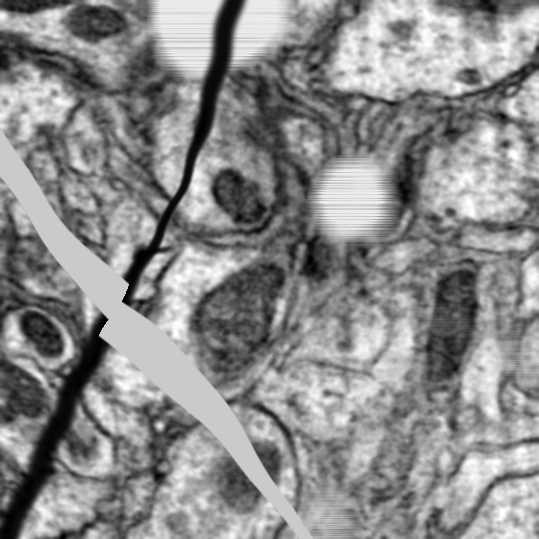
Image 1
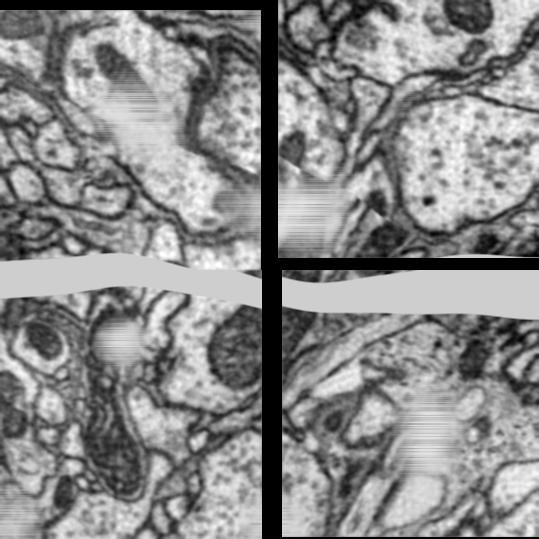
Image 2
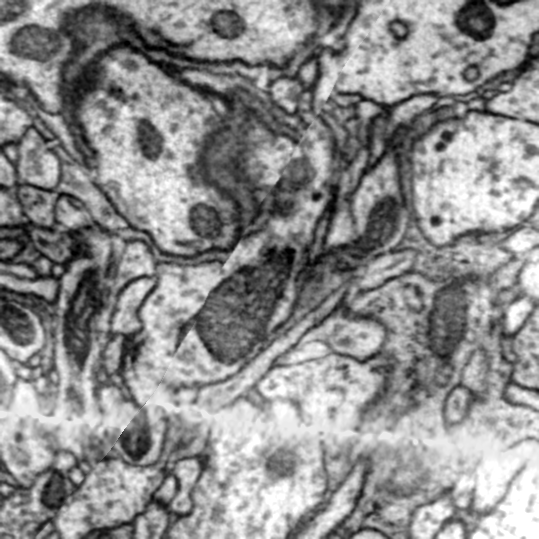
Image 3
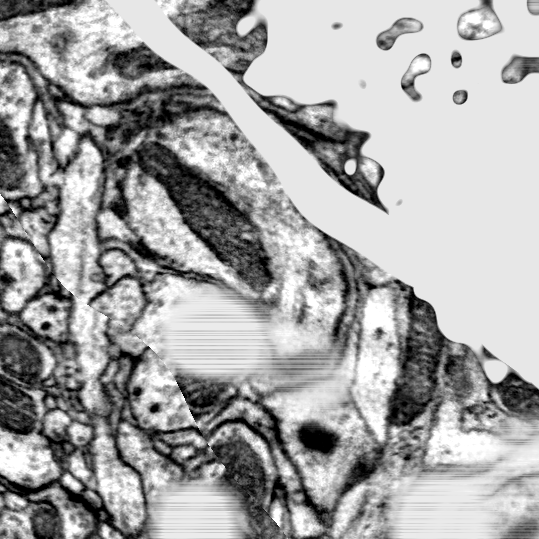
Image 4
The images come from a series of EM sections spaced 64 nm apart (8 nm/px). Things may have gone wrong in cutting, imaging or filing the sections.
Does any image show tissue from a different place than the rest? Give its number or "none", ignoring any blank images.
none

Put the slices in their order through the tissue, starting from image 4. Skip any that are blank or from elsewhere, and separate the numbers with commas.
4, 1, 3, 2

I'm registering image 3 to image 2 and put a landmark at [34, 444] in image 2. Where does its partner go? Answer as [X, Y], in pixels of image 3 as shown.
[28, 433]

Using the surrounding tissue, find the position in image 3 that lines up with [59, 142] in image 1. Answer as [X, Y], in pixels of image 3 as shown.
[17, 159]

